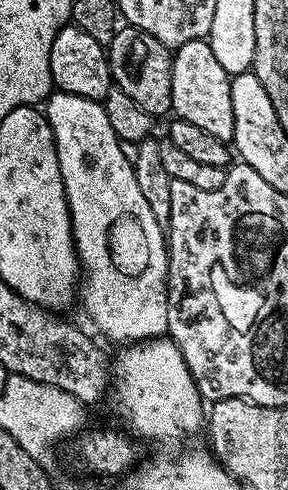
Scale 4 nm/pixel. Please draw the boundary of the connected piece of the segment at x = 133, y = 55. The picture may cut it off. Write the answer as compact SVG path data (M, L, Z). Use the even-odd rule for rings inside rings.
M125 24L118 35L106 47L108 66L112 72L115 88L126 91L142 111L146 111L154 119L160 119L163 113L172 113L172 92L170 91L170 75L172 74L172 53L154 35L146 35L146 31Z

